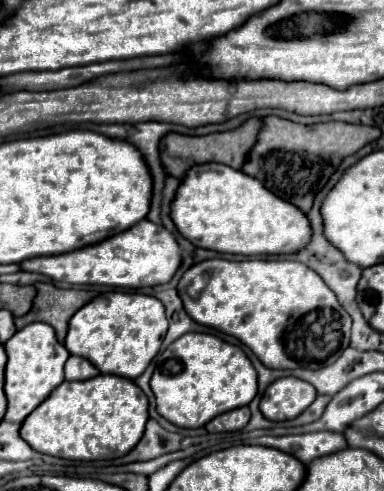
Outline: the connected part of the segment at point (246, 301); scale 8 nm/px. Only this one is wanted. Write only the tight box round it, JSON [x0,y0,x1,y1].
[178,260,352,368]

